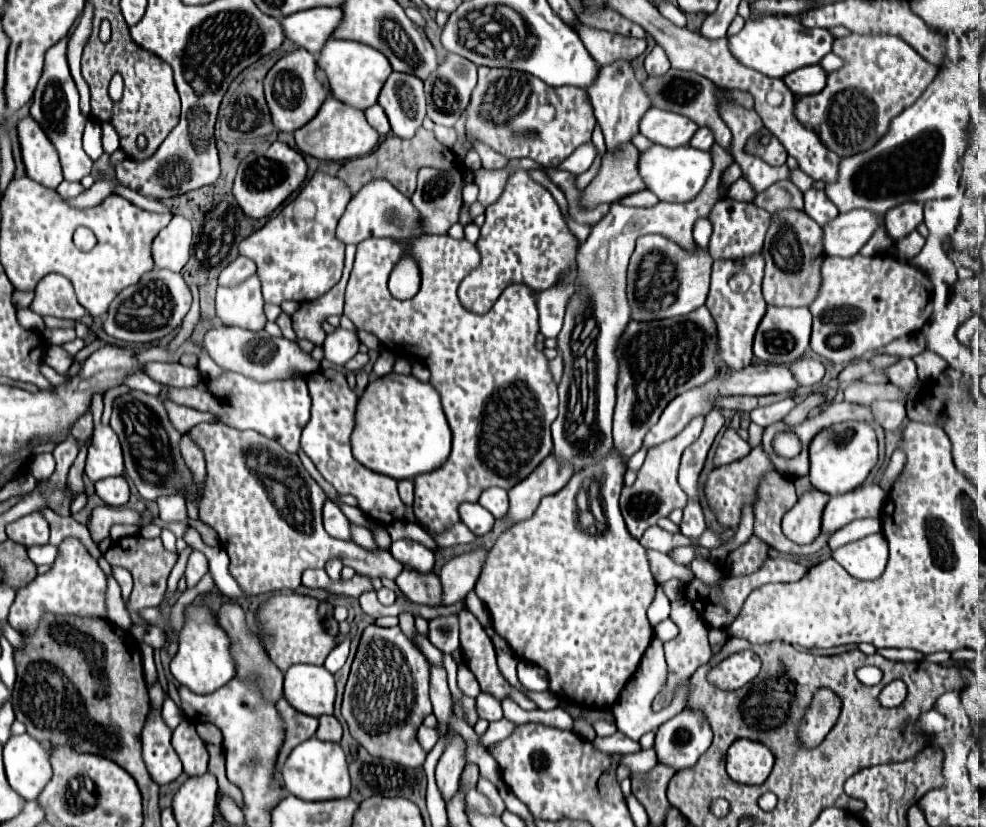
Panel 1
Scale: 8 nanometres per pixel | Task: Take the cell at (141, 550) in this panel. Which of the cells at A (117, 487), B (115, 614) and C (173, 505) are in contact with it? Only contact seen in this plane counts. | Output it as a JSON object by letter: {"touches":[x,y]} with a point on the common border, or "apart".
{"A":"apart","B":{"touches":[128,613]},"C":"apart"}

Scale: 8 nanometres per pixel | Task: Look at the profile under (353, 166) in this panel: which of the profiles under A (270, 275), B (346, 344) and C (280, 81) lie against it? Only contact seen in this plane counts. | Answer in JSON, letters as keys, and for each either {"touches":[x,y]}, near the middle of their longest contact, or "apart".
{"A":{"touches":[345,183]},"B":"apart","C":"apart"}

